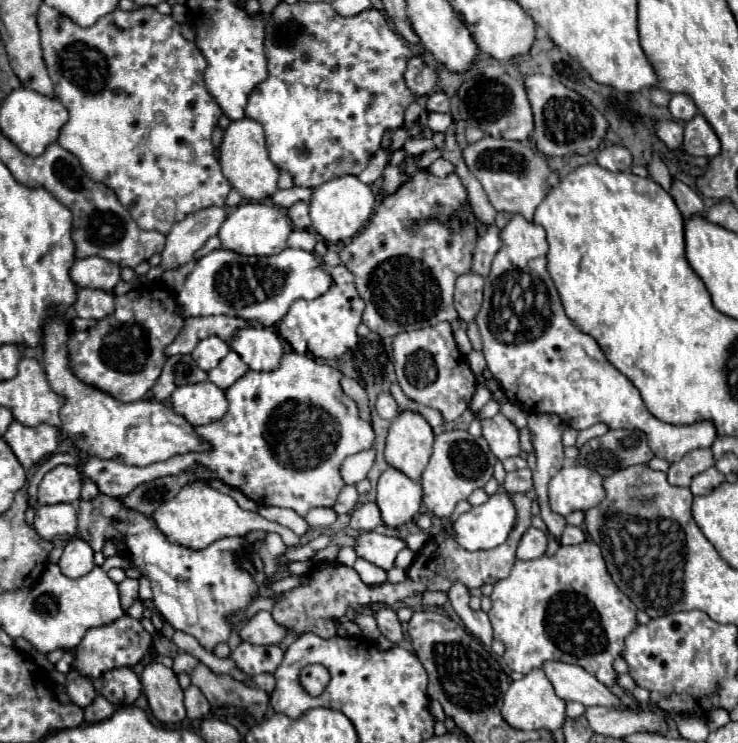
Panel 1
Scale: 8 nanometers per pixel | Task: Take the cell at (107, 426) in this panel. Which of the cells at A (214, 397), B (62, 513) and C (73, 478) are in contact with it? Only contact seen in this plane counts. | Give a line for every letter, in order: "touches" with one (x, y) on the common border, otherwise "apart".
A: touches (180, 415)
B: apart
C: apart

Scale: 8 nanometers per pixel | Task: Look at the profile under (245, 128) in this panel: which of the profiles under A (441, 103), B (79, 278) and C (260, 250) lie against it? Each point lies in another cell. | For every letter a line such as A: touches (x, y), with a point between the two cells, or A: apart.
A: apart
B: apart
C: touches (254, 201)

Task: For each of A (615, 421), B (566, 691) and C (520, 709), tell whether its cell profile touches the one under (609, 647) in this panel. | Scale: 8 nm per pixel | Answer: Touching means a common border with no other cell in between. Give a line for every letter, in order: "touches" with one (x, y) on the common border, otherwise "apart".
A: apart
B: touches (580, 666)
C: touches (531, 670)

